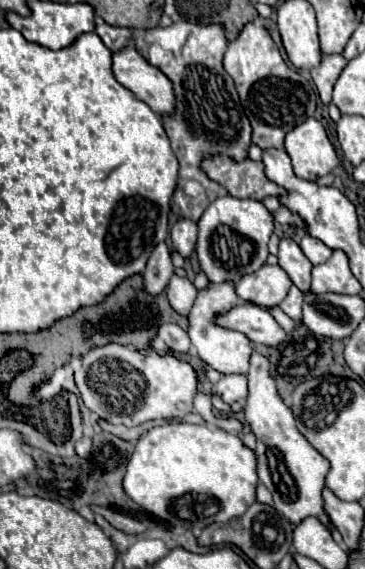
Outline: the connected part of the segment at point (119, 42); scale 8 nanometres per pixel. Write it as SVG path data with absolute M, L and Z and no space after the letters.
M95 18L95 32L99 34L99 38L103 40L103 44L111 50L111 52L119 52L121 48L125 48L129 42L129 28L117 28L117 26L109 26L107 22L103 22L101 18Z

